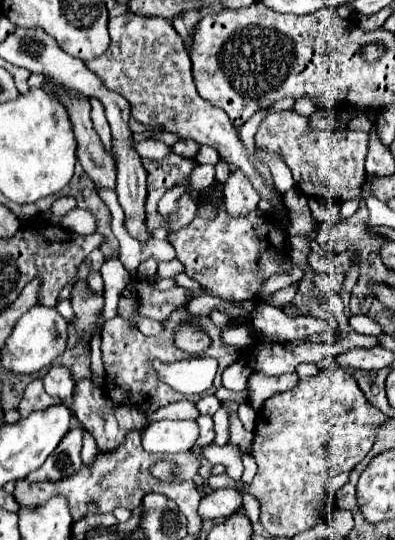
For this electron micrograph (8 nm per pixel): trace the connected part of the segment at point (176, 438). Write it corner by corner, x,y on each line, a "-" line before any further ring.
160,420
142,432
142,444
152,454
188,452
198,440
196,420

